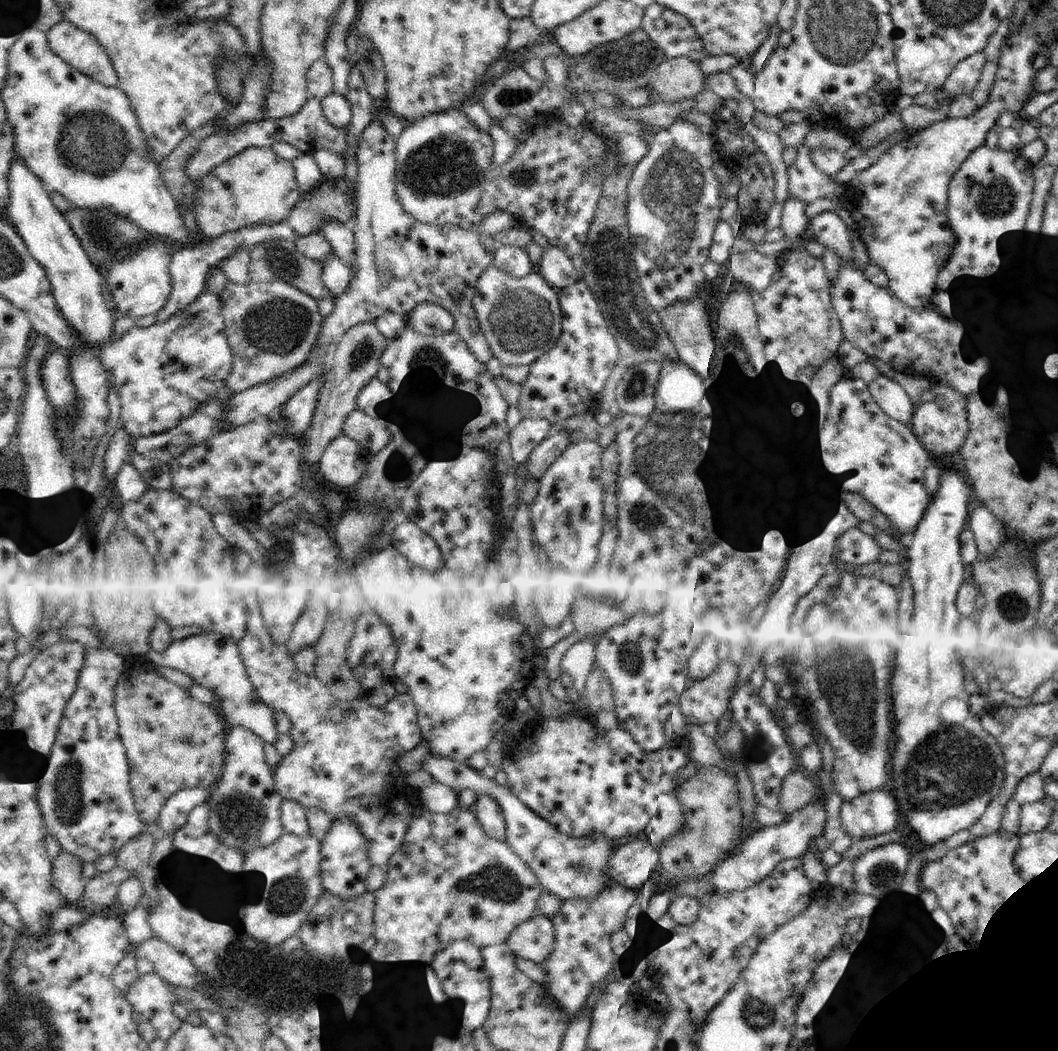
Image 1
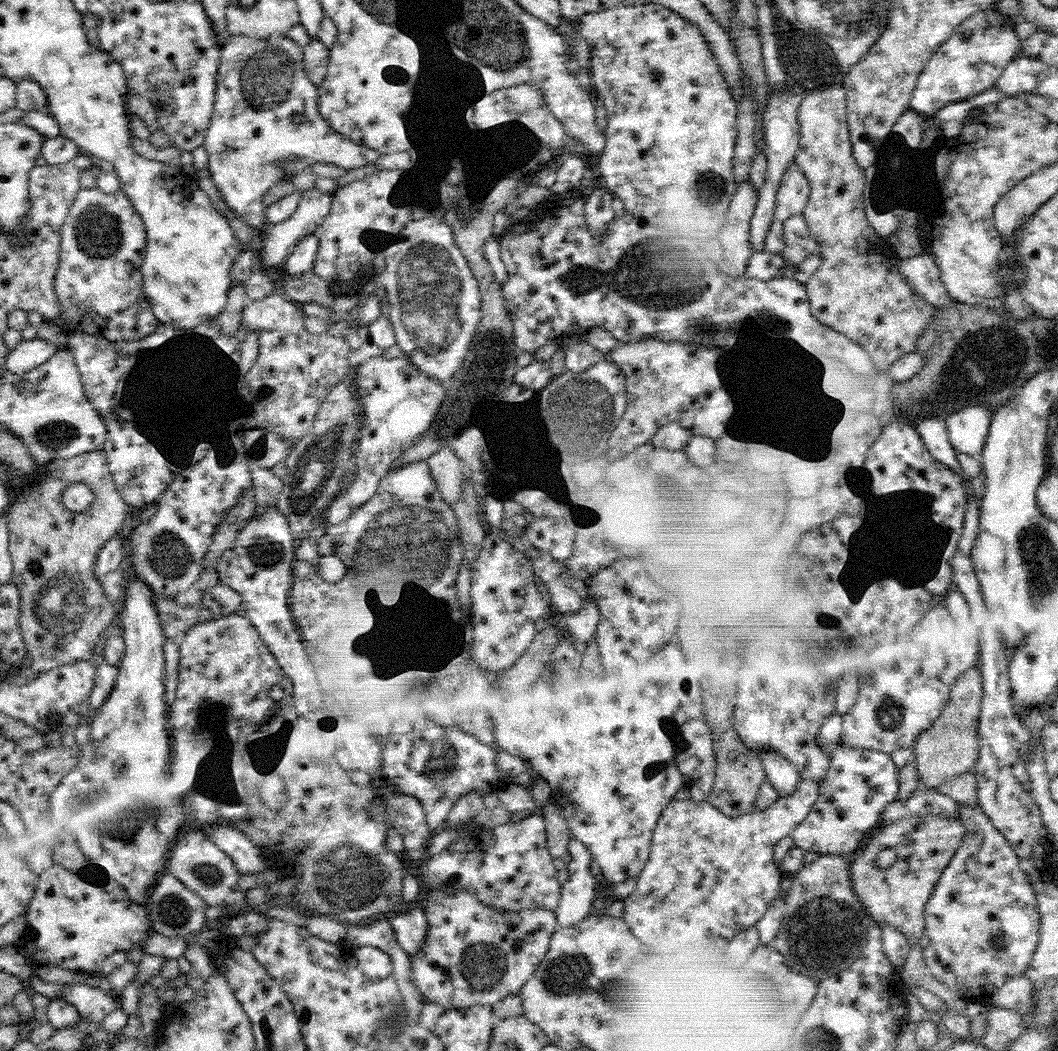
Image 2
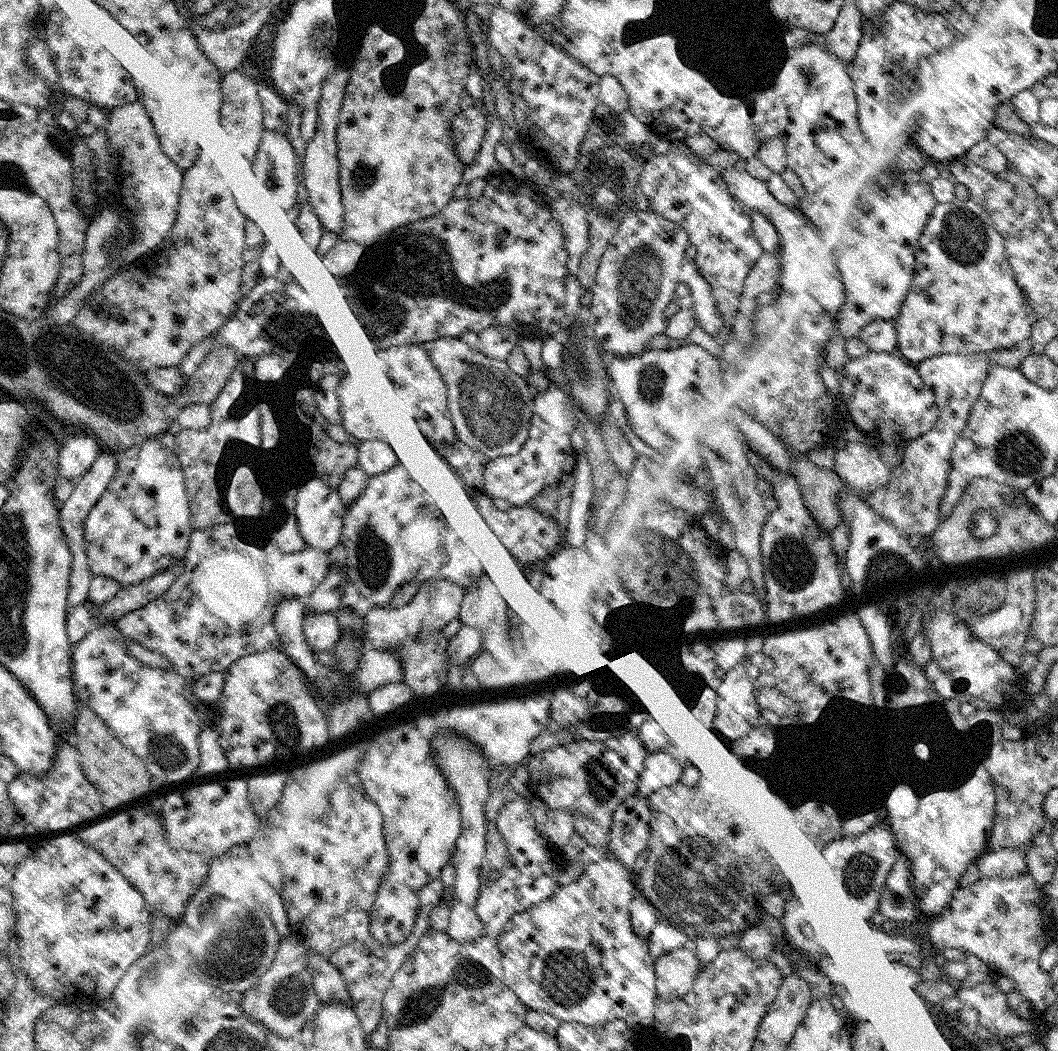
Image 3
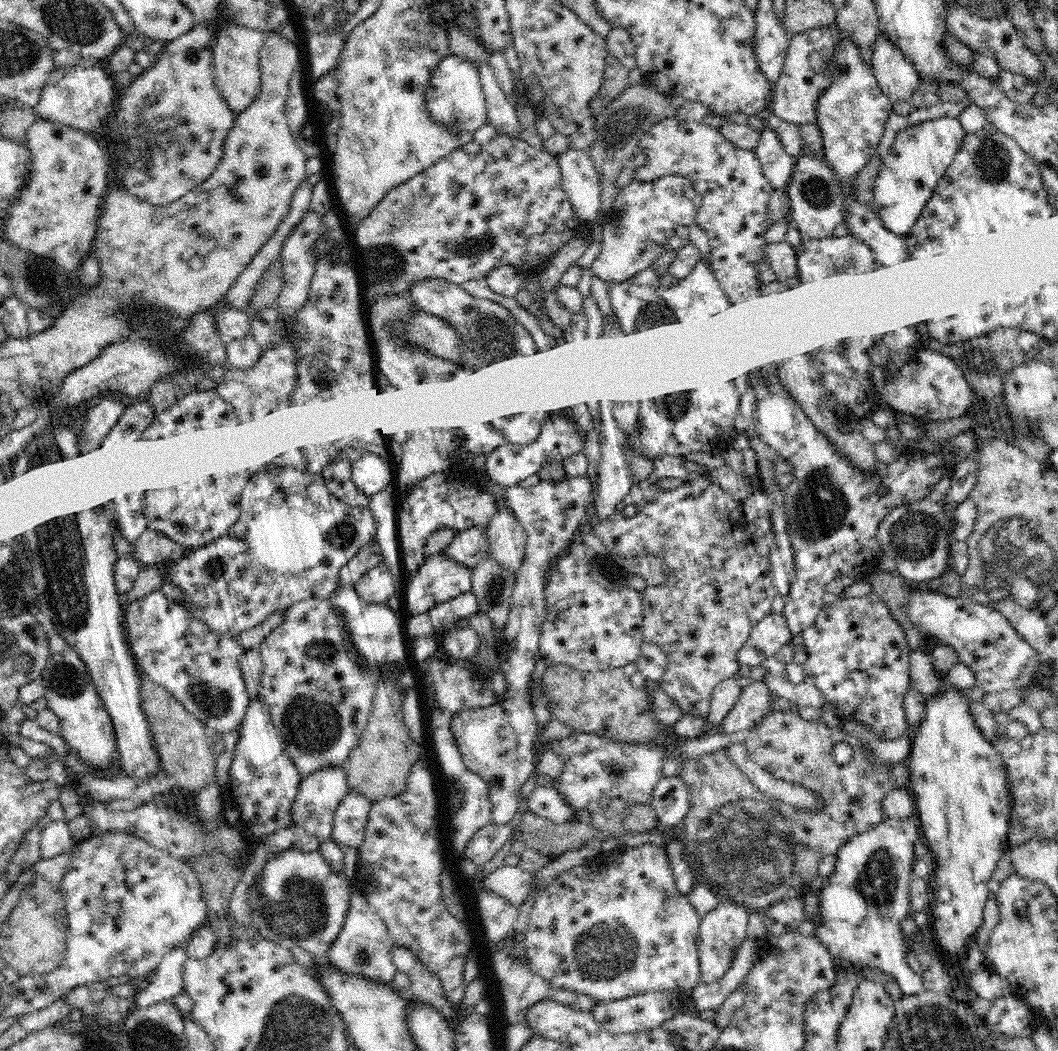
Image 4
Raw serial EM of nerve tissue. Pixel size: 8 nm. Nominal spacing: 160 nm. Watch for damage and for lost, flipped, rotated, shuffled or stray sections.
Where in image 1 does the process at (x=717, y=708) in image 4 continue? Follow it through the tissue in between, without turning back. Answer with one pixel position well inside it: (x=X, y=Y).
(x=703, y=702)

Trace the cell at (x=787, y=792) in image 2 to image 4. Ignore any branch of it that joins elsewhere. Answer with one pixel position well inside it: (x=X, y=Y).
(x=319, y=794)

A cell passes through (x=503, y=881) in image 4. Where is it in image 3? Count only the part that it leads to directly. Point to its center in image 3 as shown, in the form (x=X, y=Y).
(x=533, y=876)

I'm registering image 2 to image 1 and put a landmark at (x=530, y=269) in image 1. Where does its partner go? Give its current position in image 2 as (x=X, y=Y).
(x=569, y=369)

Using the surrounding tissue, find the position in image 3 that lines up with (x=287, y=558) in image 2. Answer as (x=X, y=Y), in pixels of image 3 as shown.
(x=770, y=578)

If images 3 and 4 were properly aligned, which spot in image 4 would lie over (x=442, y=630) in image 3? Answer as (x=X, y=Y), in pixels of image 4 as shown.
(x=461, y=577)

